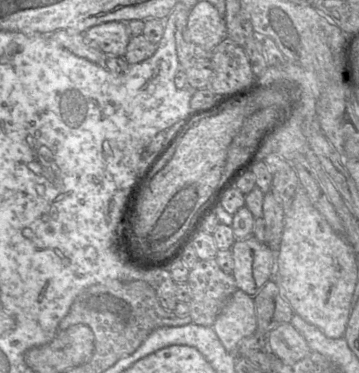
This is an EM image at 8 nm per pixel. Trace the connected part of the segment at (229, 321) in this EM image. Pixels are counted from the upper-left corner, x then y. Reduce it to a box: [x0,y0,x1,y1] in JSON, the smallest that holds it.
[212,289,257,355]

